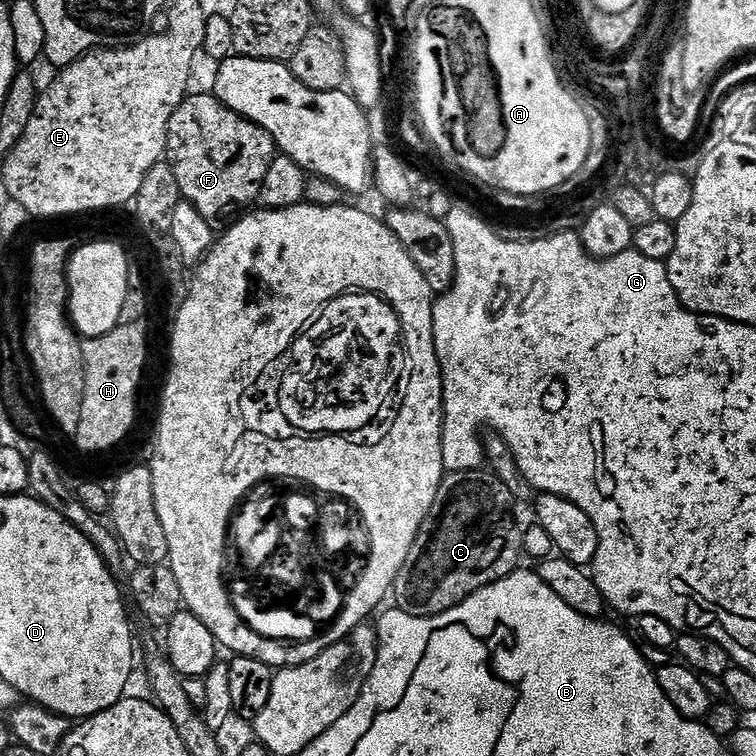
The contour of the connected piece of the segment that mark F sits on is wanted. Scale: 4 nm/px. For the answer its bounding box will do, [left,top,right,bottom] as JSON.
[166,94,278,222]

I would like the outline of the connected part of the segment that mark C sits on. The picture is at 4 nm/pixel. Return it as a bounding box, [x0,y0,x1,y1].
[394,470,524,614]

